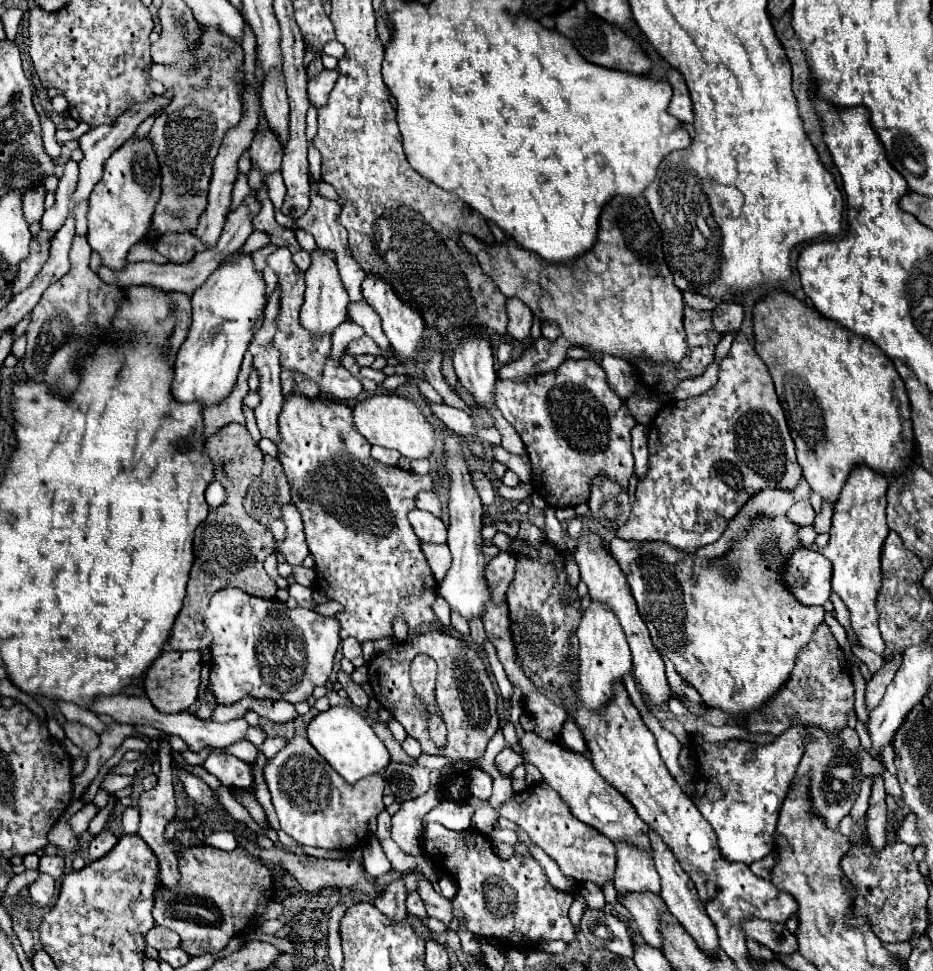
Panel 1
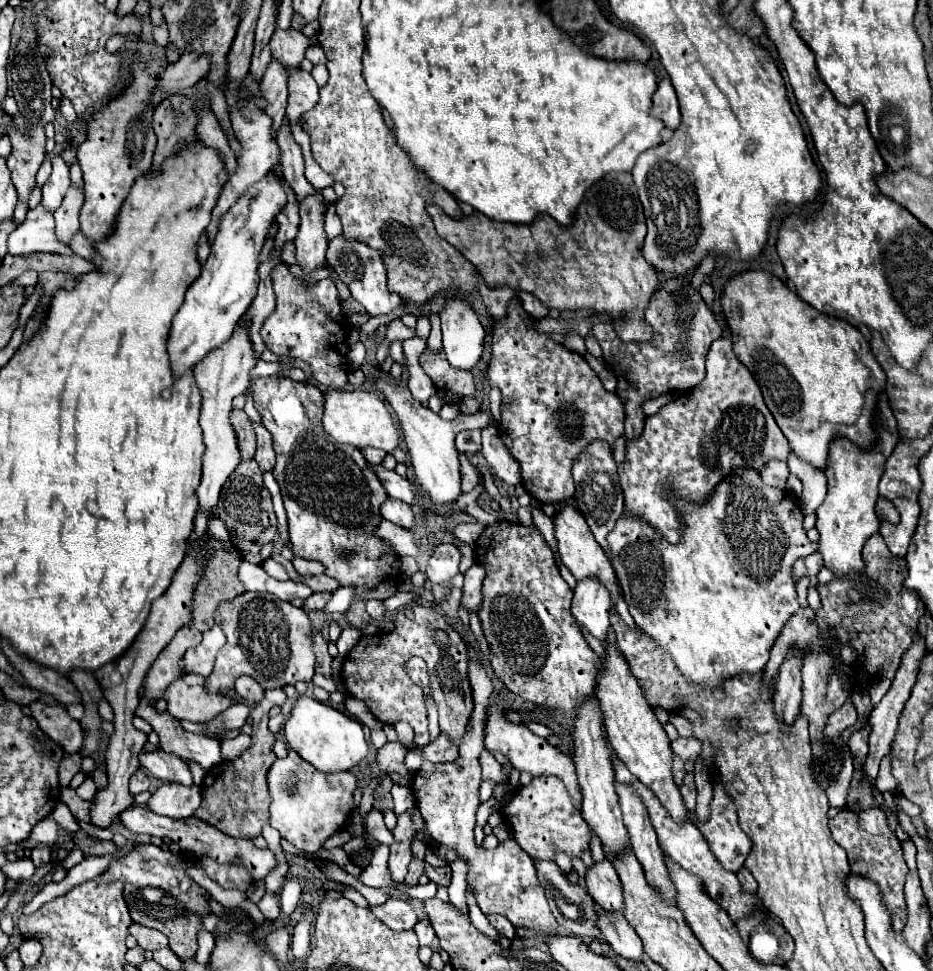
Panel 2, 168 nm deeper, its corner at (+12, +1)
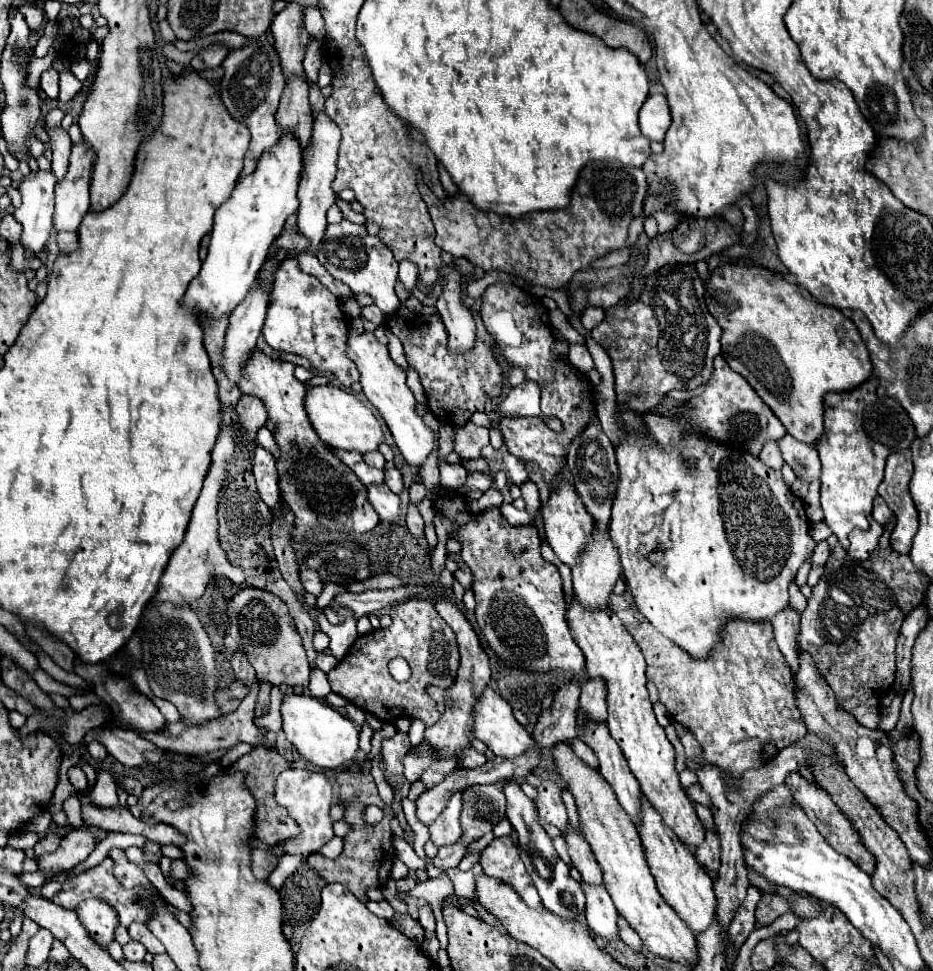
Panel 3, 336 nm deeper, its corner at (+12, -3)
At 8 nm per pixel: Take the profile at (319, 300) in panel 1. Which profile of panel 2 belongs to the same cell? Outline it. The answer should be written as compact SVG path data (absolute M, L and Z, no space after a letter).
M316 190L316 196L306 196L306 200L300 202L300 228L294 244L298 264L306 274L326 266L324 256L328 248L328 238L324 232L324 212L326 202L320 190Z

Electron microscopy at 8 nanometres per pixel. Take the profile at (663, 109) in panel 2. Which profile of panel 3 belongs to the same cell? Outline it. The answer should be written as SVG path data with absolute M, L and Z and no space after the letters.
M652 94L640 108L640 130L646 138L662 142L666 130L670 128L672 116L668 108L668 100L662 94Z

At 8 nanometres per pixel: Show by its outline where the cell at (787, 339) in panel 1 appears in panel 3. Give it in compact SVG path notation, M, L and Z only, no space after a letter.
M720 264L712 276L710 276L710 282L706 286L706 304L708 304L708 310L710 314L718 320L720 328L722 328L722 354L724 354L724 360L728 362L728 366L742 374L750 386L756 390L756 394L770 406L770 410L774 412L774 416L784 424L786 432L790 436L794 436L796 440L804 442L804 444L810 444L810 446L816 446L820 436L824 434L824 396L830 394L830 392L850 392L854 388L858 388L860 384L864 384L866 380L870 380L872 376L872 362L870 362L870 354L868 354L868 348L856 328L856 324L844 316L840 310L836 308L828 308L824 304L818 304L816 300L812 300L812 296L808 296L808 292L804 288L800 288L798 284L790 284L786 282L780 274L774 274L766 268L760 268L760 266L754 266L754 264Z

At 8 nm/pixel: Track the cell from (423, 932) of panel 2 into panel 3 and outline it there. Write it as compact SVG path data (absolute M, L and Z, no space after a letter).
M422 906L420 908L420 918L418 918L418 922L422 924L422 928L424 928L424 932L426 932L426 936L428 938L432 938L432 936L436 936L436 920L434 920L434 914L432 914L432 908L430 906Z

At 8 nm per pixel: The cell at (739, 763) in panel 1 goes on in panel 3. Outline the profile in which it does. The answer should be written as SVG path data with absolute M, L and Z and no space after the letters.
M792 608L788 612L778 612L772 618L772 626L774 626L774 636L776 636L776 642L780 646L780 652L784 654L792 674L796 674L798 668L800 668L800 664L798 664L800 614L792 612Z

